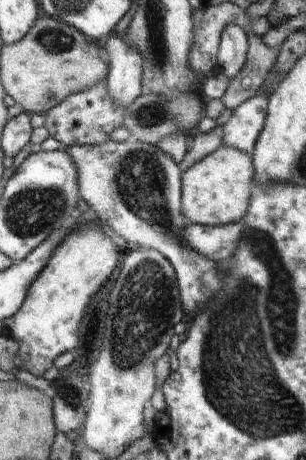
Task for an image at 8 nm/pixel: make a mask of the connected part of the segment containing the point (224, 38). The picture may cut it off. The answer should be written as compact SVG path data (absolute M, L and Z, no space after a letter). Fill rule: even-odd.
M230 23L222 30L217 56L220 71L232 79L244 66L248 52L248 35L240 25Z

